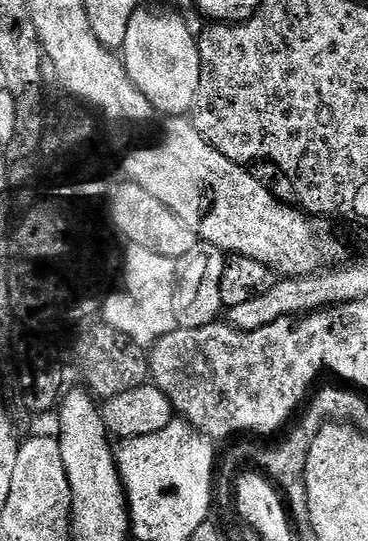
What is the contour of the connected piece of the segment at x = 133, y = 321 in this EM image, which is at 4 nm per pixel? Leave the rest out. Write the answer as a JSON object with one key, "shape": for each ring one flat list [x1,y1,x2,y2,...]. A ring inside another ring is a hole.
{"shape":[[126,244,125,270,121,273,121,287,117,293,104,298,99,313,104,324,121,331,135,343,152,347,171,331,179,328,175,319,175,287,177,286,177,261,167,255,158,255,148,247]]}

